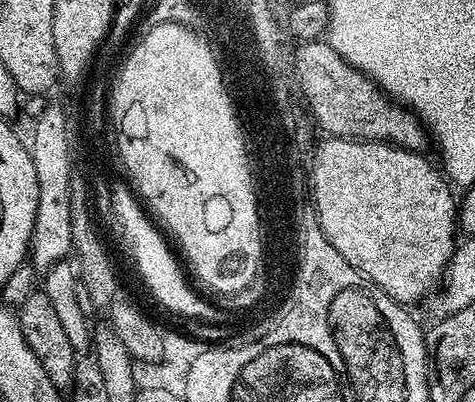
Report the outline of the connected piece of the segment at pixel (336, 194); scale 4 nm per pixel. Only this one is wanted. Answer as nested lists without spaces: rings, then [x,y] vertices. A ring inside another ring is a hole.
[[[323,138],[323,141],[318,141],[311,160],[309,185],[309,192],[311,193],[309,196],[314,203],[320,228],[325,234],[325,238],[329,238],[333,250],[337,250],[337,254],[341,254],[341,258],[345,258],[345,262],[349,262],[349,266],[356,268],[361,275],[373,281],[381,290],[385,290],[385,294],[389,294],[389,298],[393,298],[404,306],[412,306],[411,304],[425,299],[427,295],[430,297],[440,287],[443,271],[447,269],[451,255],[455,253],[457,247],[457,239],[455,240],[457,200],[456,197],[451,197],[452,185],[445,179],[444,173],[436,165],[435,169],[425,157],[426,155],[410,152],[407,148],[396,148],[395,145],[386,142],[360,140],[358,138]]]

